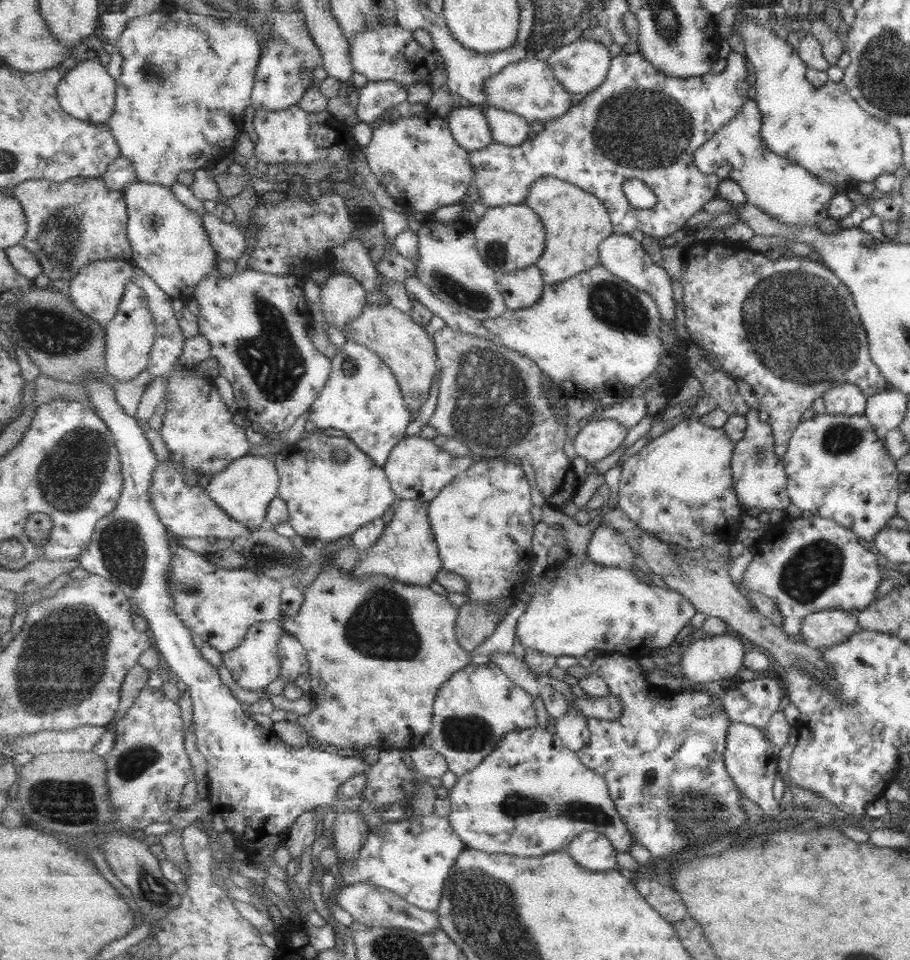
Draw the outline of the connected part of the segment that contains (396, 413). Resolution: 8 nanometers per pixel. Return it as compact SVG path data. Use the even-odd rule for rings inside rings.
M349 340L342 351L332 358L330 382L321 397L313 404L311 420L322 430L335 428L345 431L364 452L369 453L382 468L385 468L394 448L407 437L406 432L415 417L416 415L409 409L393 368L390 368L373 348Z

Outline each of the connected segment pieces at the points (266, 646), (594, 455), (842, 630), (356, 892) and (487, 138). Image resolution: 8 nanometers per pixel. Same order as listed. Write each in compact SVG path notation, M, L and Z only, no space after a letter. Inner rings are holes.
M285 620L254 624L241 647L225 654L225 665L234 672L242 686L260 691L282 677L281 642L286 631Z
M600 419L582 428L575 438L577 454L589 464L612 456L628 438L630 428L613 419Z
M822 610L802 620L799 639L802 644L807 644L809 648L819 651L846 641L852 633L859 629L854 611Z
M370 883L340 884L334 900L356 920L378 928L403 928L428 934L436 932L442 924L439 911L424 910L393 890Z
M476 107L455 108L449 124L456 141L470 153L484 151L495 142L489 118Z

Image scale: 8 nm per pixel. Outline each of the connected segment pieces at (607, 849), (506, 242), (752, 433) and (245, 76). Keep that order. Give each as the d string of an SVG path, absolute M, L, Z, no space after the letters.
M586 831L573 840L568 846L570 854L580 865L594 872L619 870L618 853L605 833Z
M527 203L489 207L475 227L478 249L488 266L502 275L527 269L542 259L548 248L547 226L542 217Z
M749 409L745 414L747 427L733 452L732 470L737 496L747 509L760 508L771 511L776 508L784 511L791 503L787 492L788 477L784 470L783 459L778 459L774 451L772 427L767 422L761 422L758 413L759 411L755 409Z
M182 7L164 8L156 12L135 18L130 21L128 29L120 34L116 50L120 51L125 58L125 65L122 76L117 79L117 110L107 124L114 132L121 145L123 156L130 159L136 166L139 181L153 184L162 184L172 187L178 183L180 174L191 172L195 174L201 169L210 169L214 164L218 164L222 157L236 150L236 142L244 129L244 114L250 106L254 106L254 91L258 82L258 68L262 62L262 54L265 48L262 47L262 36L256 27L246 25L244 21L236 15L225 16L224 19L210 18L201 14L191 13Z

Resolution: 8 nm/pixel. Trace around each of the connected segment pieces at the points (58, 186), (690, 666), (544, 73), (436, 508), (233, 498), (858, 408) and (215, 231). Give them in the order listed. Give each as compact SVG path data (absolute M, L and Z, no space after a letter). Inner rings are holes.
M77 177L64 183L30 180L15 188L14 196L25 205L29 235L23 243L42 261L52 280L74 281L80 271L97 260L132 261L134 248L128 238L125 193L110 189L102 178Z
M731 631L718 636L703 636L695 642L684 640L681 668L695 683L730 680L744 667L744 640Z
M526 59L509 64L504 71L494 75L486 83L486 96L489 107L508 109L509 112L525 117L530 125L558 120L573 108L572 92L568 92L561 80L556 78L549 61L539 59Z
M481 458L477 459L476 463L470 470L466 470L457 479L449 484L444 491L438 495L438 498L431 501L430 505L430 520L433 522L434 532L437 533L437 541L441 548L442 558L445 560L445 568L452 572L461 574L468 579L468 583L471 587L471 592L467 596L467 600L474 600L485 604L485 606L494 606L505 610L508 615L508 609L514 606L519 600L520 594L523 592L523 586L526 585L529 573L536 562L536 552L534 552L534 538L536 538L536 526L538 522L534 520L532 516L532 484L524 472L524 468L520 465L512 463L507 459L496 459L496 458Z
M248 454L215 475L206 489L234 520L246 524L253 532L270 527L270 505L279 496L281 486L281 473L273 457Z
M840 384L830 388L823 396L825 412L831 415L863 414L867 397L854 384Z
M208 212L208 214L204 214L204 225L206 225L206 229L212 237L212 243L214 249L218 252L219 260L232 260L235 265L235 261L240 260L246 254L249 247L246 233L242 232L234 223L226 222L222 218L219 219L215 213Z

